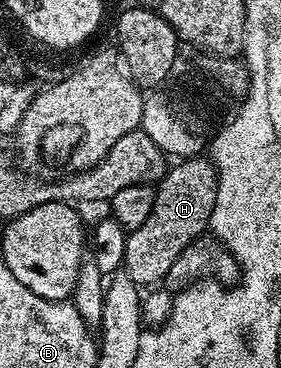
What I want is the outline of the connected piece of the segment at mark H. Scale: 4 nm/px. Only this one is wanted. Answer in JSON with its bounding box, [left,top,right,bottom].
[122,157,219,289]

